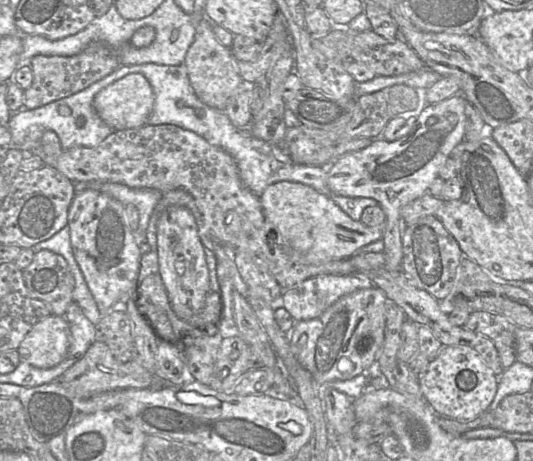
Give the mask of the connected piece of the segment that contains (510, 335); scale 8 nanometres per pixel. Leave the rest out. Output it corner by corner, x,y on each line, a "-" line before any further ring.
475,311
470,313
463,327
486,336
494,343
504,370
516,362
517,326
505,317
485,311

